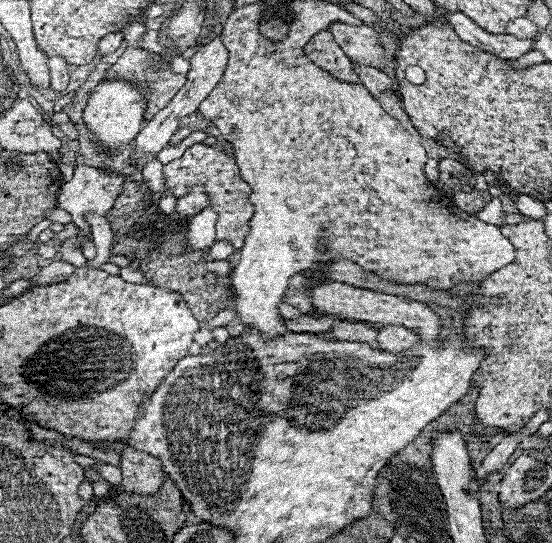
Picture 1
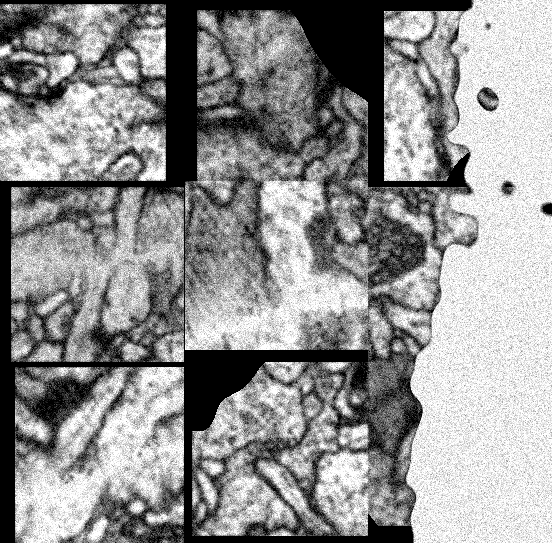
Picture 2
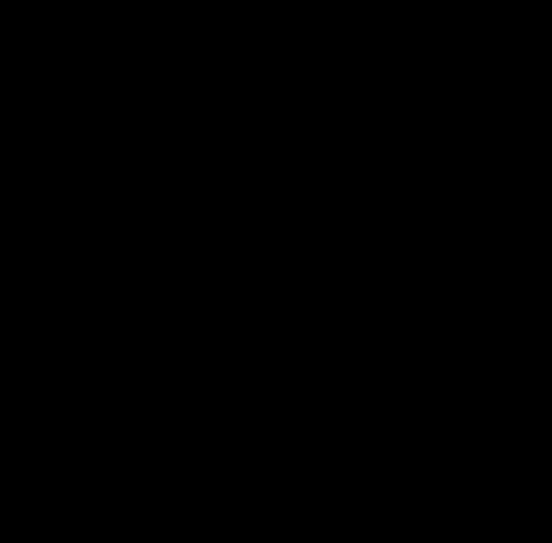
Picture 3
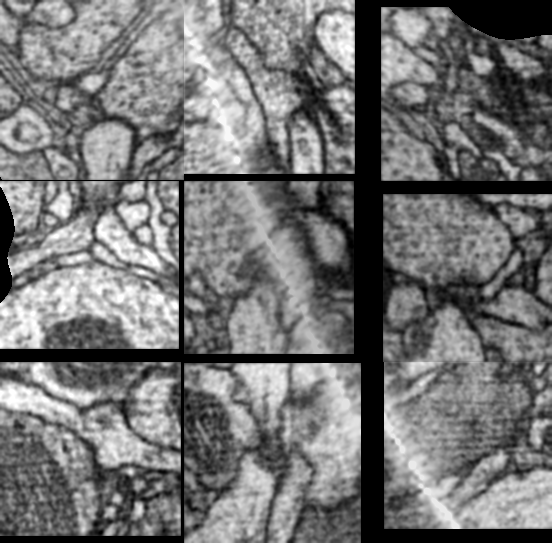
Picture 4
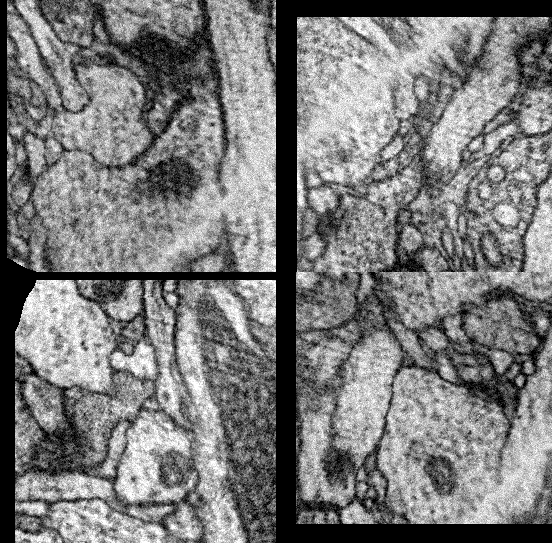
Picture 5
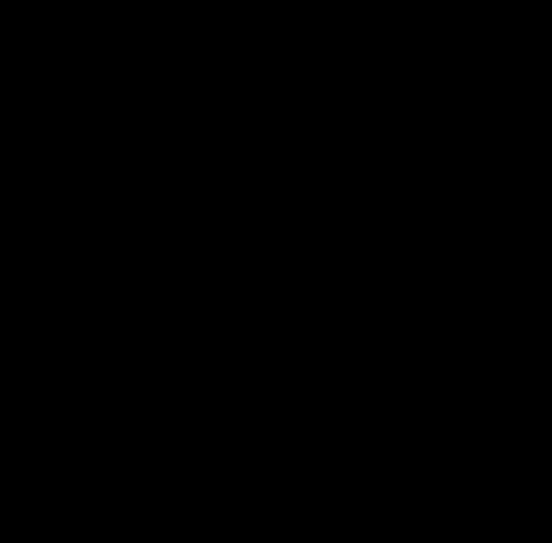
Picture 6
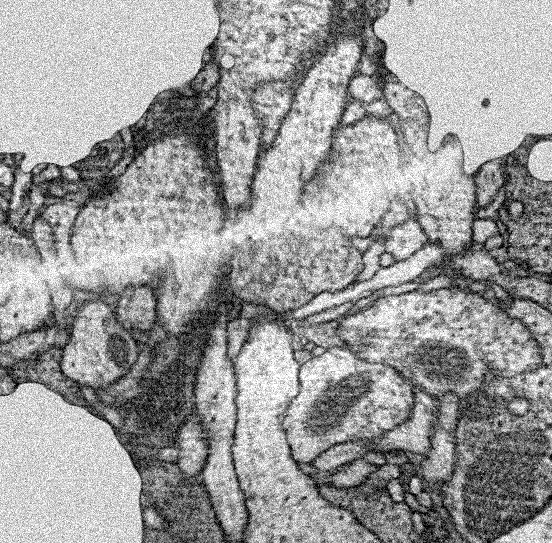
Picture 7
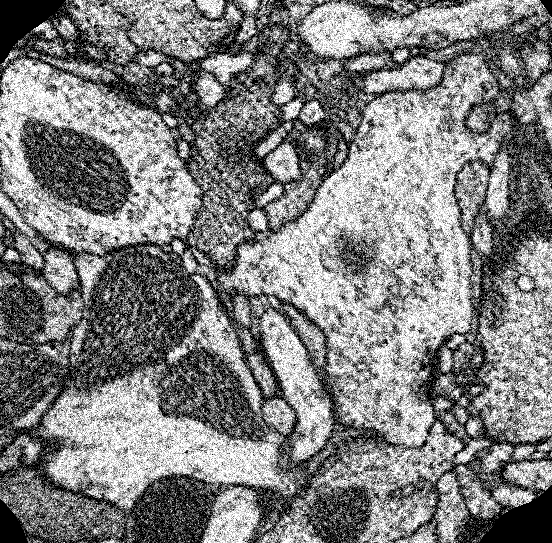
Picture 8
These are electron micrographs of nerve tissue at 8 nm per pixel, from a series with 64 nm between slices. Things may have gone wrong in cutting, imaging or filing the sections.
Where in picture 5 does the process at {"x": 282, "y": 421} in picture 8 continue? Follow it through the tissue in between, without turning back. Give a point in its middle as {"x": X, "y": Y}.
{"x": 184, "y": 525}

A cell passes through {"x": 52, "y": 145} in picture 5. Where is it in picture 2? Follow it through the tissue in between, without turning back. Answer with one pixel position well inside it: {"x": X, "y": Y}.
{"x": 207, "y": 21}

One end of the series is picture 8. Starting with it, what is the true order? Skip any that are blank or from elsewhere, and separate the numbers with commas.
8, 1, 2, 4, 7, 5

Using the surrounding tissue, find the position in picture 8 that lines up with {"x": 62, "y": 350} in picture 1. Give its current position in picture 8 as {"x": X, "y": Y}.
{"x": 75, "y": 147}

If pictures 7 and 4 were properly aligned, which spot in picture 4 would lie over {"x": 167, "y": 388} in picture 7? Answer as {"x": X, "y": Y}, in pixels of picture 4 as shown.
{"x": 340, "y": 342}

